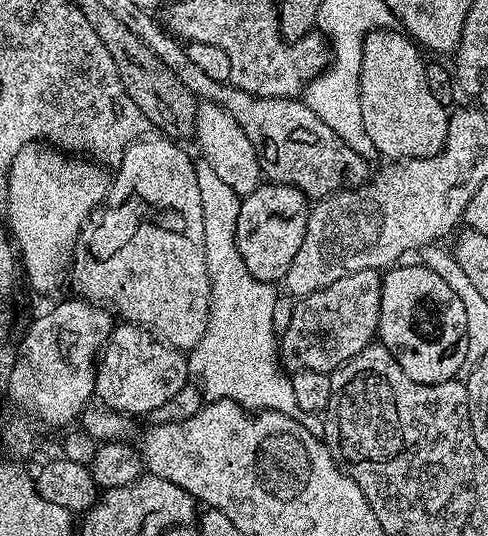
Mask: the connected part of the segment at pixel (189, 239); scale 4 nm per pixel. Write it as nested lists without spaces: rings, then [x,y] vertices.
[[[147,135],[138,141],[132,141],[123,150],[123,158],[114,170],[111,186],[107,189],[107,196],[104,197],[103,204],[99,206],[96,212],[91,214],[87,224],[79,233],[79,238],[75,241],[73,260],[69,265],[71,285],[79,292],[76,294],[80,298],[94,301],[110,309],[116,318],[127,323],[138,323],[154,331],[173,349],[190,351],[195,348],[196,343],[201,339],[201,335],[205,335],[207,315],[211,310],[211,284],[209,283],[207,264],[205,263],[205,219],[201,215],[201,190],[197,188],[195,161],[179,146],[182,144],[176,143],[163,135],[151,136]]]

